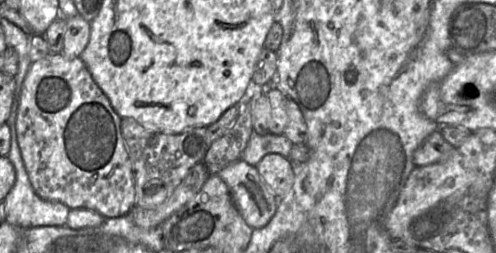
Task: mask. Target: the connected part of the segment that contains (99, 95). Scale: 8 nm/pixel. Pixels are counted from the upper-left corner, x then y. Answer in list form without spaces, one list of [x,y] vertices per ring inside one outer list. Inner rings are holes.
[[[50,53],[46,57],[33,62],[22,85],[16,116],[16,130],[24,165],[36,194],[45,200],[63,203],[70,209],[87,209],[98,212],[105,219],[122,217],[128,214],[135,207],[135,184],[131,159],[122,136],[121,123],[122,118],[114,110],[109,98],[97,85],[80,57],[68,58],[62,53]]]

